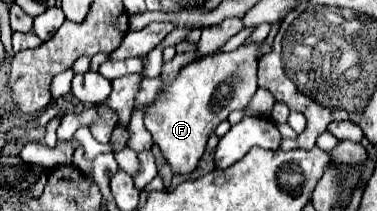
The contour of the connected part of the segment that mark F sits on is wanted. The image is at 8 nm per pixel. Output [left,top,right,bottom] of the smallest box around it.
[145,44,261,174]

